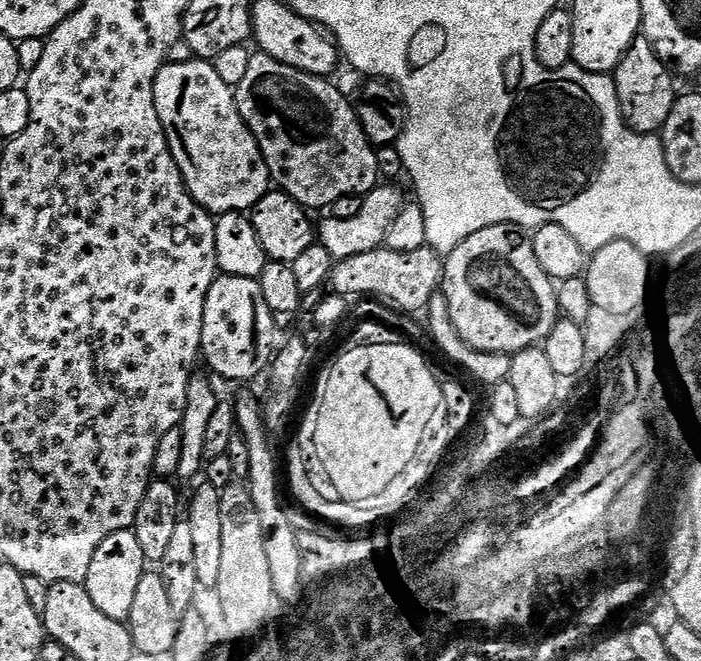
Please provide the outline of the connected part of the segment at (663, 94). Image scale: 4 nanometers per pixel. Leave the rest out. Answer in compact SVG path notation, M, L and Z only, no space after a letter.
M637 38L630 46L630 50L626 50L622 62L616 68L614 79L625 125L635 132L659 133L666 118L670 118L670 110L677 98L678 89L672 85L673 73L667 64L660 61L651 42Z

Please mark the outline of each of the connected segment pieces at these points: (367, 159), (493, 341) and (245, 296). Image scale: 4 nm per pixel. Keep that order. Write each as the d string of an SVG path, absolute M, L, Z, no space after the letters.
M257 51L250 58L246 78L242 78L242 82L234 88L236 105L240 107L246 126L262 150L268 175L275 187L287 196L293 196L302 207L309 210L328 210L334 202L338 202L338 198L364 196L382 180L377 149L366 138L353 101L348 101L332 82L322 76L294 70L294 66L286 66L264 52Z
M499 224L498 226L490 226L486 230L478 230L478 234L470 234L470 238L466 238L466 242L462 242L453 252L447 253L444 260L442 294L450 306L450 318L454 322L460 337L470 346L474 346L483 352L515 354L527 348L543 345L544 341L548 339L548 336L554 330L557 320L561 319L562 316L560 303L556 297L556 290L557 285L548 277L546 270L542 270L542 266L538 264L538 254L534 252L531 235L525 234L515 224Z
M217 275L206 294L202 314L203 363L208 363L224 380L252 380L271 365L278 344L276 335L278 329L266 298L262 298L259 279Z

